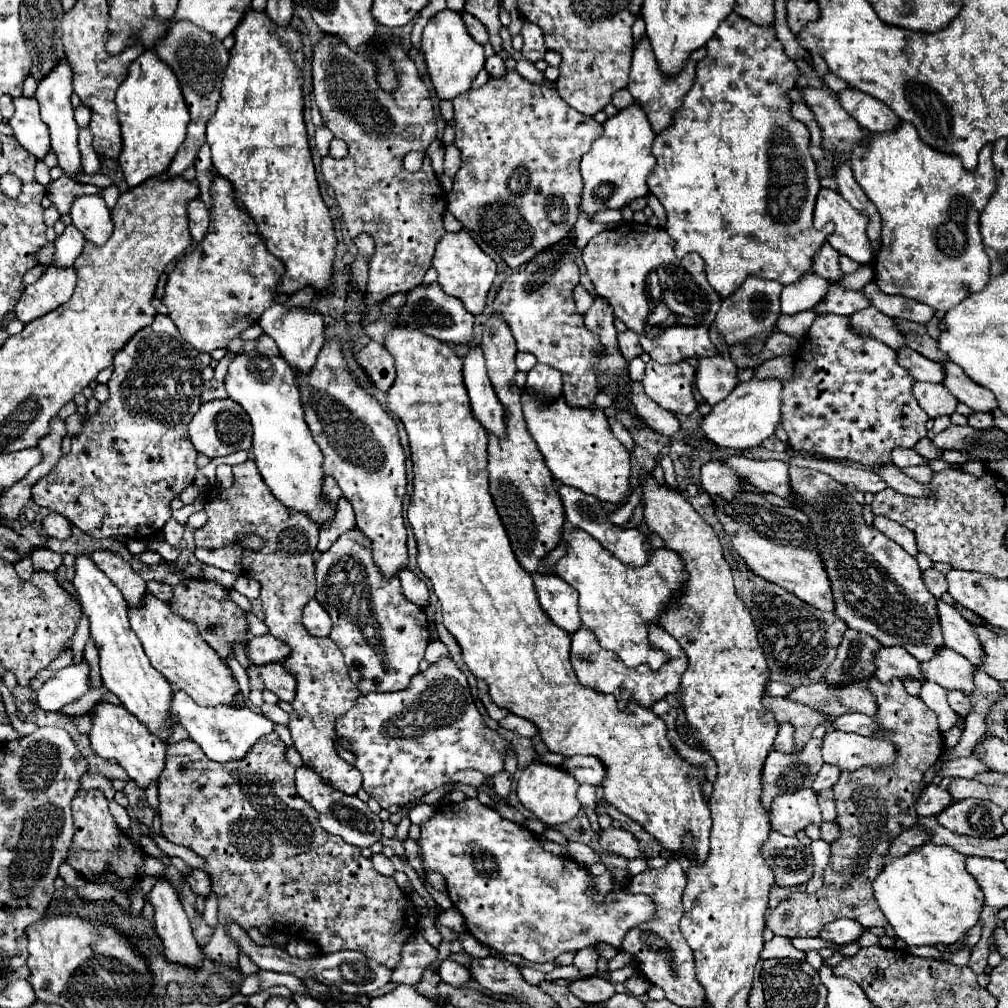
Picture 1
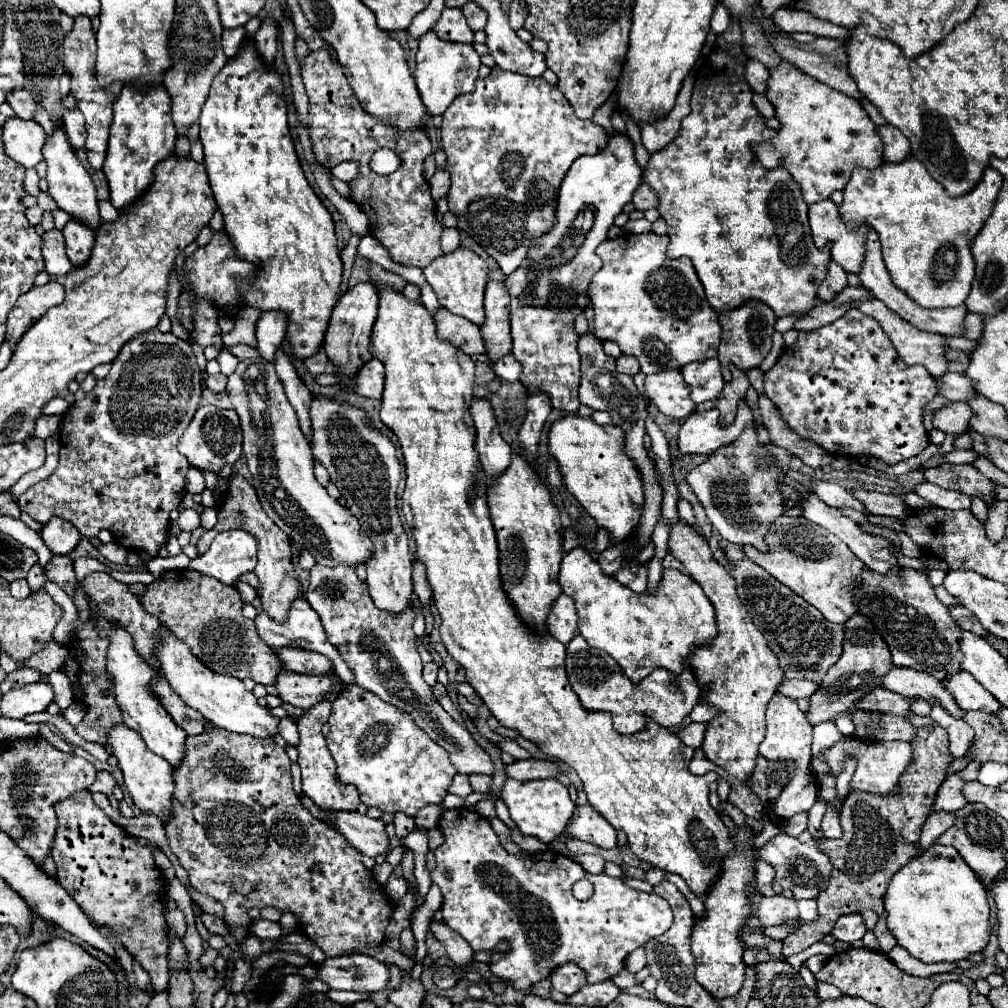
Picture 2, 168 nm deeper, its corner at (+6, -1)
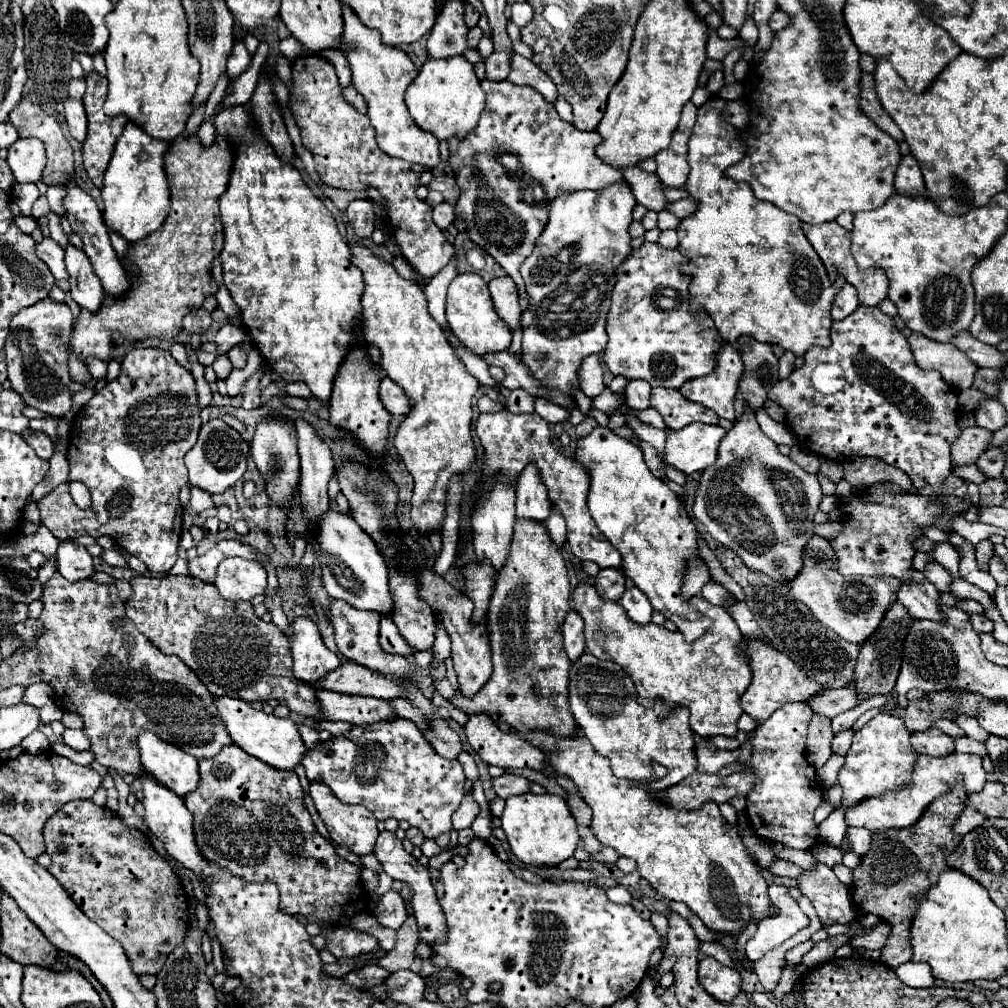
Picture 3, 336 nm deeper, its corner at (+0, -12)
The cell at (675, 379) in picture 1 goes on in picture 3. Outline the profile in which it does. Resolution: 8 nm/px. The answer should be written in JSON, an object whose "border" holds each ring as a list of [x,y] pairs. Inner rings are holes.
{"border":[[[668,387],[652,389],[650,405],[660,411],[666,425],[674,431],[682,429],[684,425],[690,425],[694,421],[718,423],[718,415],[712,413],[712,409],[708,409],[700,403],[688,401],[678,389],[668,389]]]}

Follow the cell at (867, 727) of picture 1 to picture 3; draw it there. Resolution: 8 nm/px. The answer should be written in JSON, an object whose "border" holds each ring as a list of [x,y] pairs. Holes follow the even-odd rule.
{"border":[[[928,729],[928,731],[918,731],[910,735],[912,749],[916,753],[926,753],[932,757],[944,757],[954,751],[954,739],[938,729]]]}

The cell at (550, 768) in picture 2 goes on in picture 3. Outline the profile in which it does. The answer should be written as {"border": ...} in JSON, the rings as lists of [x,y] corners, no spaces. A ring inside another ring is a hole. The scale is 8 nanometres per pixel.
{"border":[[[512,773],[492,779],[492,785],[500,799],[508,799],[512,795],[522,795],[530,791],[530,781],[522,775],[512,775]]]}

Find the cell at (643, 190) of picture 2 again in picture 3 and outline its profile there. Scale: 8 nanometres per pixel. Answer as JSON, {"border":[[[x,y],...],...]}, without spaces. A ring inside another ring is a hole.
{"border":[[[680,199],[680,201],[668,203],[666,211],[672,211],[678,219],[682,219],[684,215],[688,217],[690,213],[694,213],[694,207],[696,207],[696,201],[692,201],[692,199]]]}

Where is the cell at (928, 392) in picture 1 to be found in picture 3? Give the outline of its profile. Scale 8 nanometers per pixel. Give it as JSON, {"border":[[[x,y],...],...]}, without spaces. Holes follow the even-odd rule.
{"border":[[[978,425],[966,427],[960,431],[956,441],[952,443],[952,463],[954,465],[970,465],[978,459],[980,453],[986,451],[990,441],[990,431]]]}

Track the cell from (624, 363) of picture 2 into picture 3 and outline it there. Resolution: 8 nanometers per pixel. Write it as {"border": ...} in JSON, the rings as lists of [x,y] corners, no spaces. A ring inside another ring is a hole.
{"border":[[[632,379],[626,385],[626,399],[632,409],[648,409],[650,407],[650,385],[646,381]]]}

